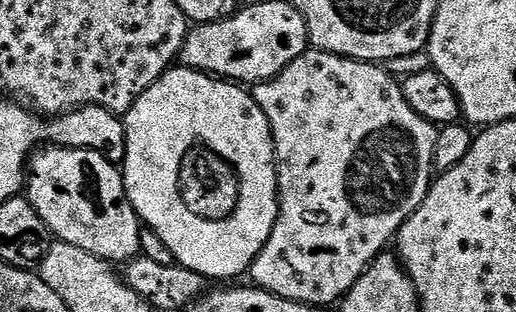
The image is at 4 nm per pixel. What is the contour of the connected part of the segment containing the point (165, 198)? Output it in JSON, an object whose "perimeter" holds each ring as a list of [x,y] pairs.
{"perimeter":[[[171,67],[166,74],[148,91],[144,91],[136,99],[136,103],[124,115],[126,126],[126,156],[120,162],[122,178],[126,184],[126,194],[136,211],[139,222],[145,228],[150,229],[160,239],[164,239],[164,247],[172,251],[175,262],[192,271],[196,271],[201,277],[213,279],[213,277],[238,277],[247,272],[254,264],[256,255],[268,243],[272,235],[272,227],[278,218],[278,162],[274,159],[274,140],[270,130],[270,120],[260,111],[260,107],[254,102],[253,96],[246,93],[241,84],[231,83],[226,79],[215,79],[211,74],[204,73],[200,69],[188,69],[185,67]]]}

